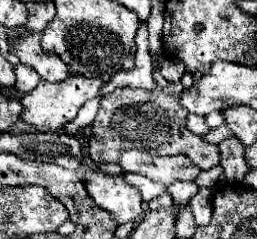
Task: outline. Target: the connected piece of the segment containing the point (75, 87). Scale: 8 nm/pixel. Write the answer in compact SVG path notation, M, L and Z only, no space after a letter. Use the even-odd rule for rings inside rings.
M72 75L68 77L68 81L62 83L46 83L40 81L38 87L32 93L26 93L20 103L22 103L22 113L20 119L24 123L28 123L30 127L34 127L36 133L62 133L64 125L74 121L78 109L88 101L94 99L100 91L100 87L104 87L102 79L86 79L80 75Z

